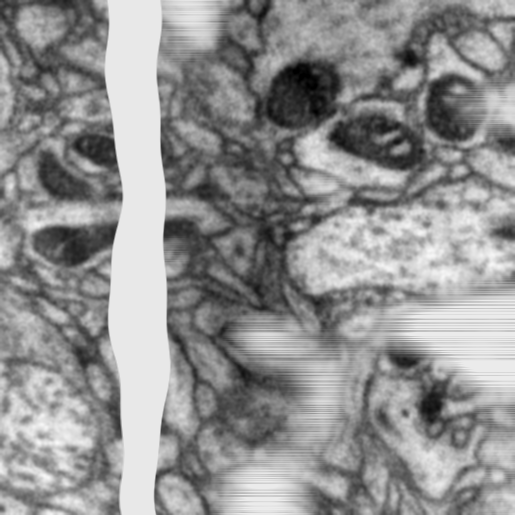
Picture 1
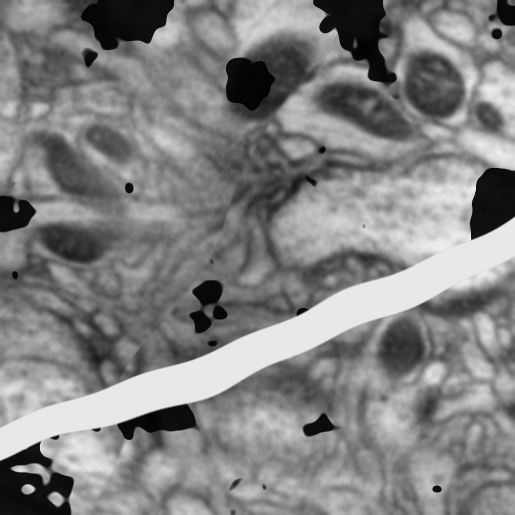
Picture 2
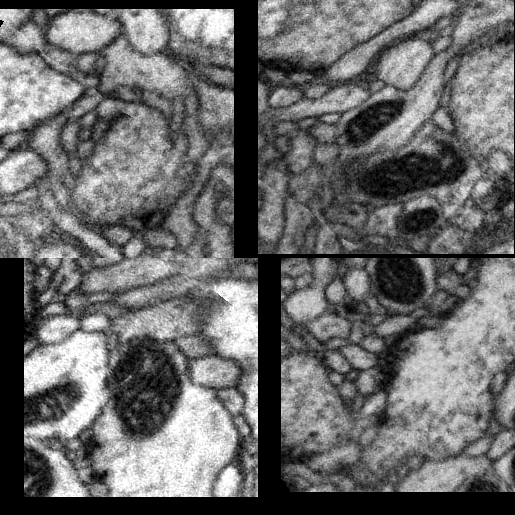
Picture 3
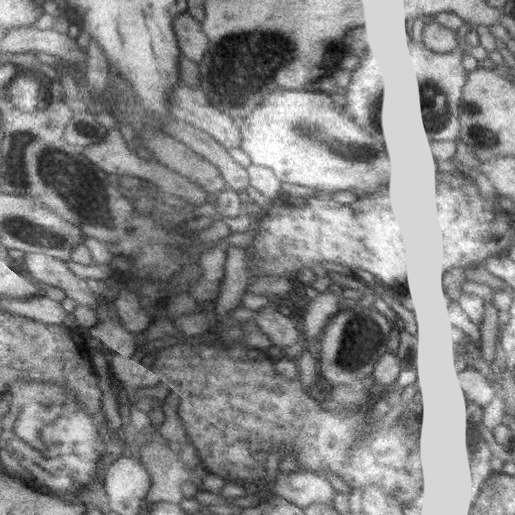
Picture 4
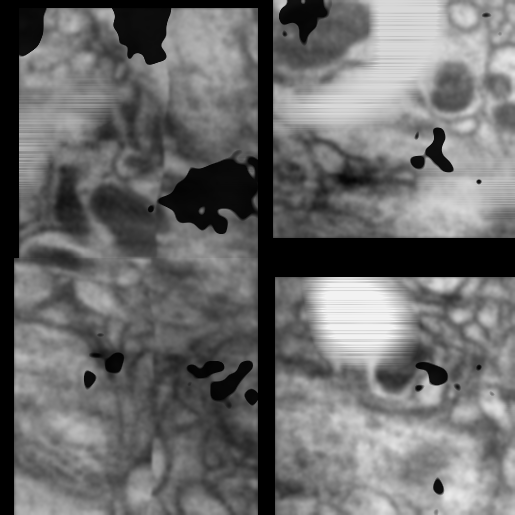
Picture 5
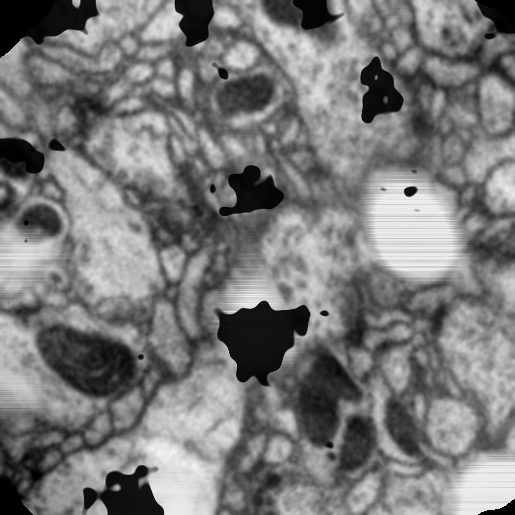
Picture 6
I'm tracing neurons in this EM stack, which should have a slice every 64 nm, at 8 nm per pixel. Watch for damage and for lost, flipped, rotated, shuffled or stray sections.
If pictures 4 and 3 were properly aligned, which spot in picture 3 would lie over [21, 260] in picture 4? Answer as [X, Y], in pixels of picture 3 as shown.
[369, 84]

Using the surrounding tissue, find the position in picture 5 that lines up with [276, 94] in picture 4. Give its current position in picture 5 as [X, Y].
[346, 68]

